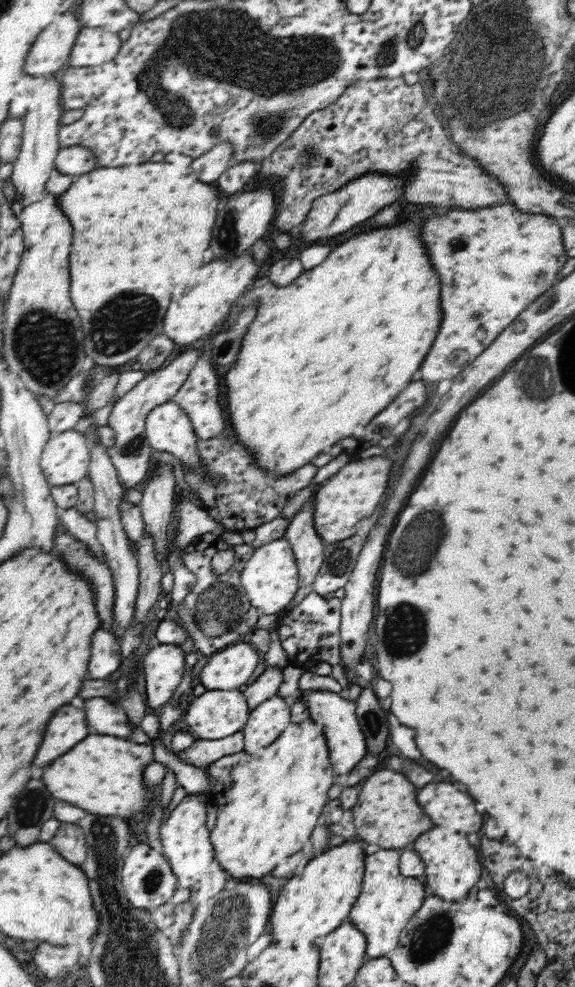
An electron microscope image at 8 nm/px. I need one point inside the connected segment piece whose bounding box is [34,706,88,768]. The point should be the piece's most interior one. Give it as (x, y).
(64, 732)

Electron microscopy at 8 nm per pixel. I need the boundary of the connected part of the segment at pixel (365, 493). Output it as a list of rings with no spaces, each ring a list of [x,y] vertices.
[[[386,454],[353,461],[315,488],[314,527],[324,544],[337,543],[355,534],[364,518],[380,506],[388,490],[392,460]]]

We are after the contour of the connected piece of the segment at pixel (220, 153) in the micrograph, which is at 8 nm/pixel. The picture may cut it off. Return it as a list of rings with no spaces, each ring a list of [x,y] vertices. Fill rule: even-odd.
[[[222,141],[216,143],[202,156],[194,159],[191,165],[194,167],[196,175],[200,176],[202,180],[214,182],[232,165],[232,154],[234,154],[234,151],[230,141]]]

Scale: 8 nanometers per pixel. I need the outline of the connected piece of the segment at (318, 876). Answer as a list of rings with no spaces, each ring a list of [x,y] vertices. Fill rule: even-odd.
[[[346,841],[320,853],[308,861],[300,874],[286,882],[268,920],[272,946],[290,948],[320,941],[347,920],[360,896],[364,880],[366,852],[358,843]]]

